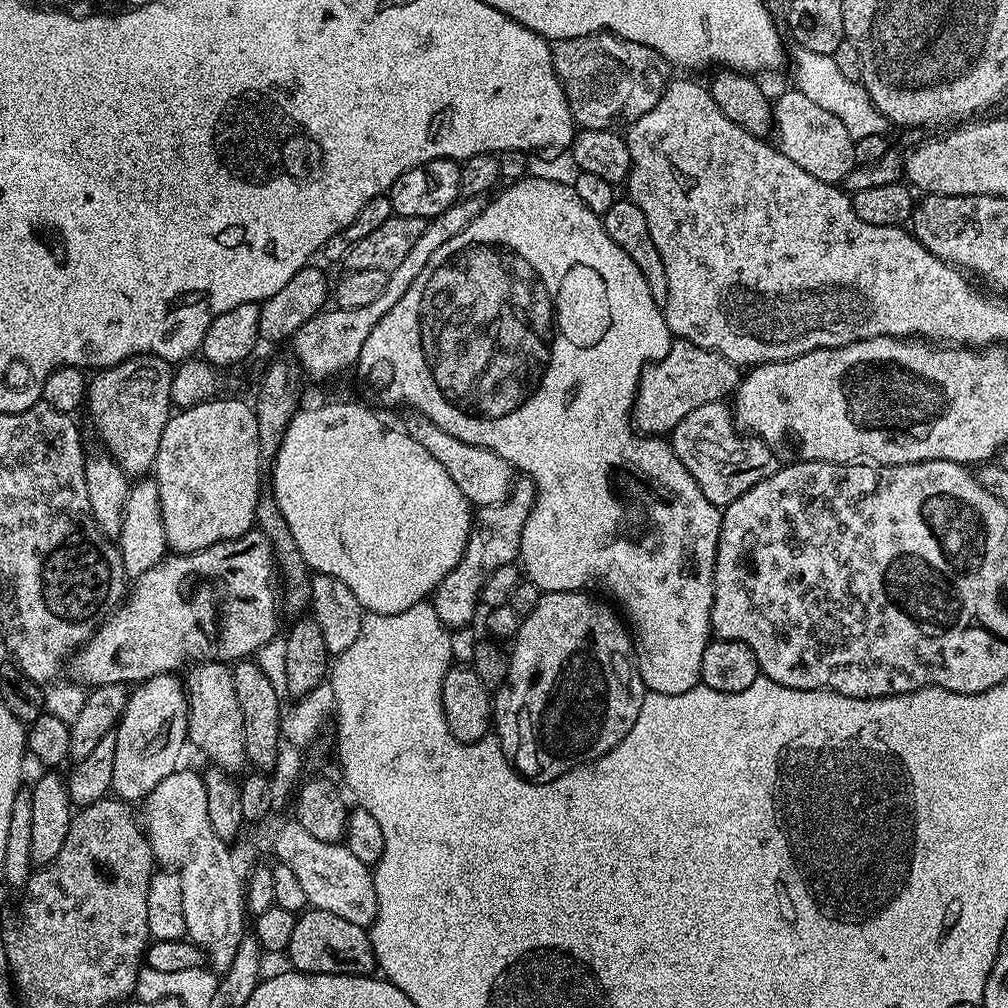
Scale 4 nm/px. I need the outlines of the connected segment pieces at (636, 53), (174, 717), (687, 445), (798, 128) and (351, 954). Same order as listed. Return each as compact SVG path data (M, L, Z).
M606 31L559 41L554 48L554 63L572 119L581 129L612 128L627 108L629 117L641 116L656 105L670 81L670 65L662 54Z
M163 672L149 680L139 681L129 691L124 713L114 729L116 749L114 750L114 778L112 792L125 802L143 801L144 797L162 782L171 772L177 771L180 751L186 748L188 739L188 693L185 685L172 672Z
M715 400L698 406L698 410L690 410L690 414L686 414L670 433L670 443L674 454L678 454L678 462L690 470L694 482L698 482L698 490L702 490L712 505L721 510L782 467L782 460L772 453L775 452L773 445L764 443L759 436L739 436L735 432L734 412L726 405Z
M790 88L773 103L773 127L778 134L777 145L792 162L798 163L802 170L812 174L820 181L841 183L856 166L854 158L855 140L847 133L840 118L811 101L795 88Z
M309 907L299 913L290 934L290 946L286 953L291 967L298 972L317 972L335 976L367 976L377 967L373 946L366 928L338 918L329 911Z

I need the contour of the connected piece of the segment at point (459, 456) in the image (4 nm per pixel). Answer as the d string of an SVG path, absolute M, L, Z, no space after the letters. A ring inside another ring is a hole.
M412 414L408 424L406 423L406 431L410 434L410 438L414 438L414 442L419 442L446 469L446 474L450 474L450 478L454 478L454 486L462 490L469 504L476 508L494 506L501 504L512 492L514 469L498 454L482 446L470 446L454 438L454 434L446 434L446 430L434 426L430 418L419 414Z

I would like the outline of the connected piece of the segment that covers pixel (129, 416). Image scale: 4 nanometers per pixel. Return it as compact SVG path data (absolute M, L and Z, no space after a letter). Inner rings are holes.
M132 356L120 364L109 368L101 368L91 377L86 397L86 409L96 432L108 455L113 456L120 464L120 469L129 477L144 478L153 471L158 446L162 442L162 430L166 430L166 422L173 415L172 373L173 365L157 356Z

